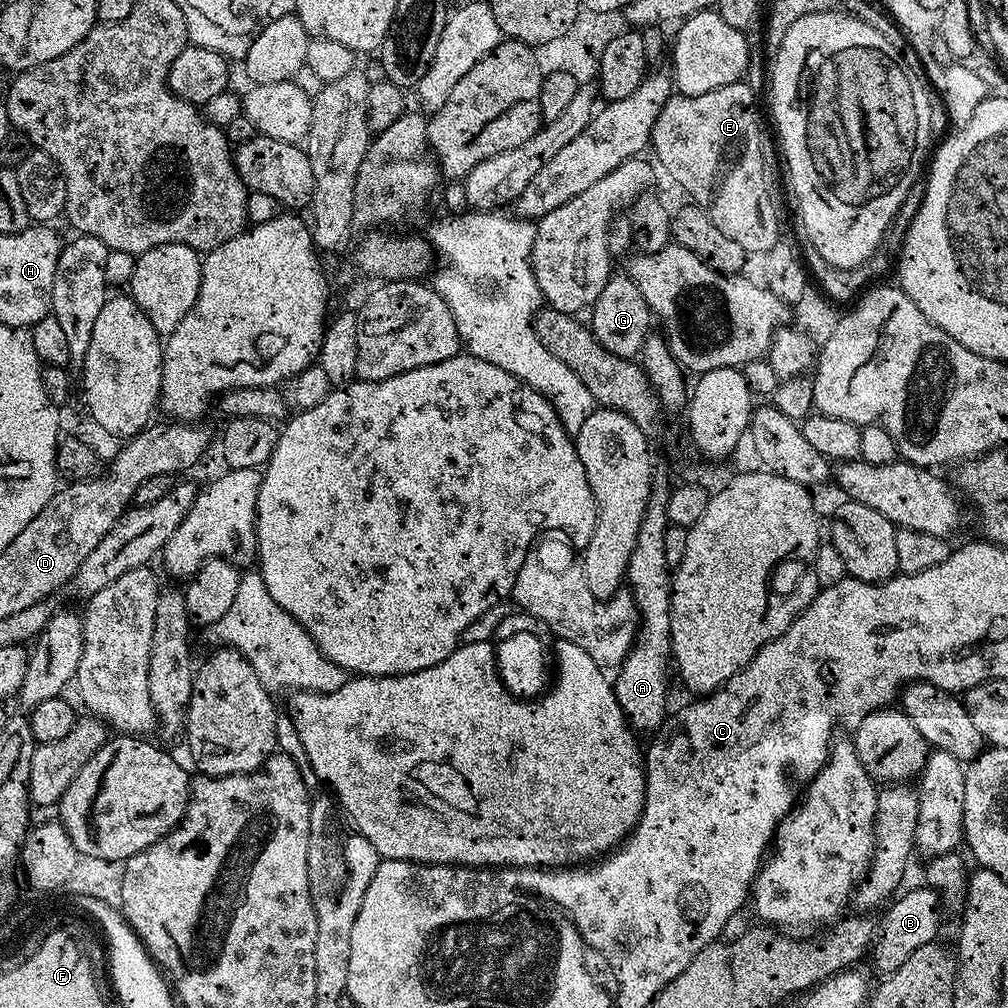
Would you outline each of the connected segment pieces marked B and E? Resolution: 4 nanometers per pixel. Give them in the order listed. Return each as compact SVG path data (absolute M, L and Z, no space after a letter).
M912 888L908 893L897 895L883 909L884 921L878 924L878 931L870 949L870 960L876 963L880 974L887 974L898 970L914 950L933 943L937 939L936 931L940 928L940 912L942 913L942 900L935 888Z
M748 82L727 84L697 96L673 94L662 106L658 122L650 141L651 151L656 151L660 164L688 191L687 199L699 204L710 214L718 230L734 238L750 254L769 252L781 243L780 236L780 184L776 181L778 148L773 137L764 133L764 124L756 113L756 96Z

